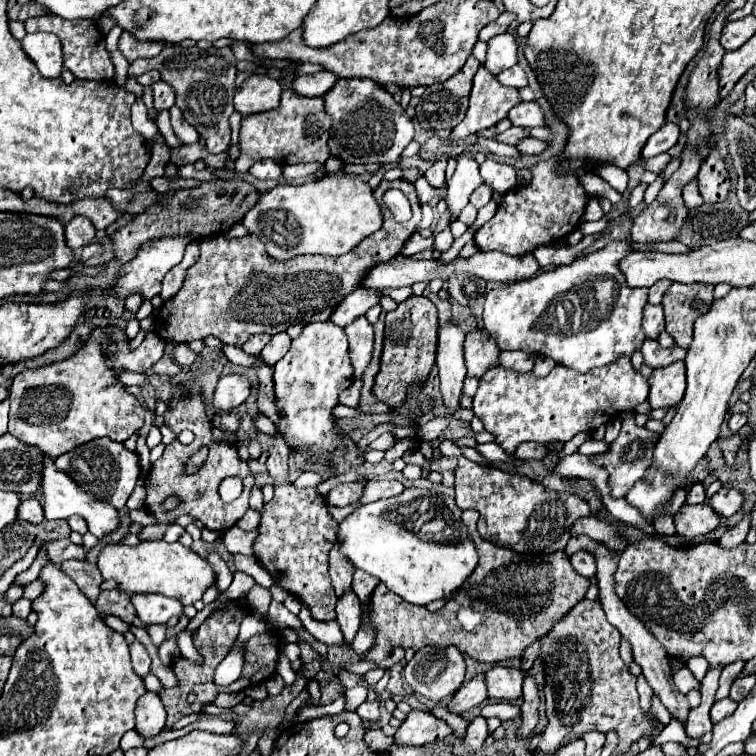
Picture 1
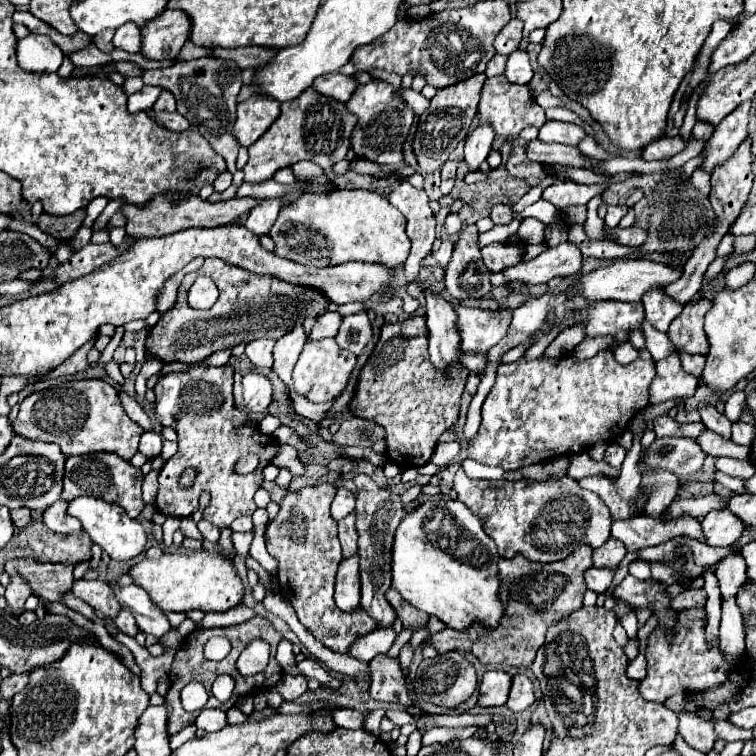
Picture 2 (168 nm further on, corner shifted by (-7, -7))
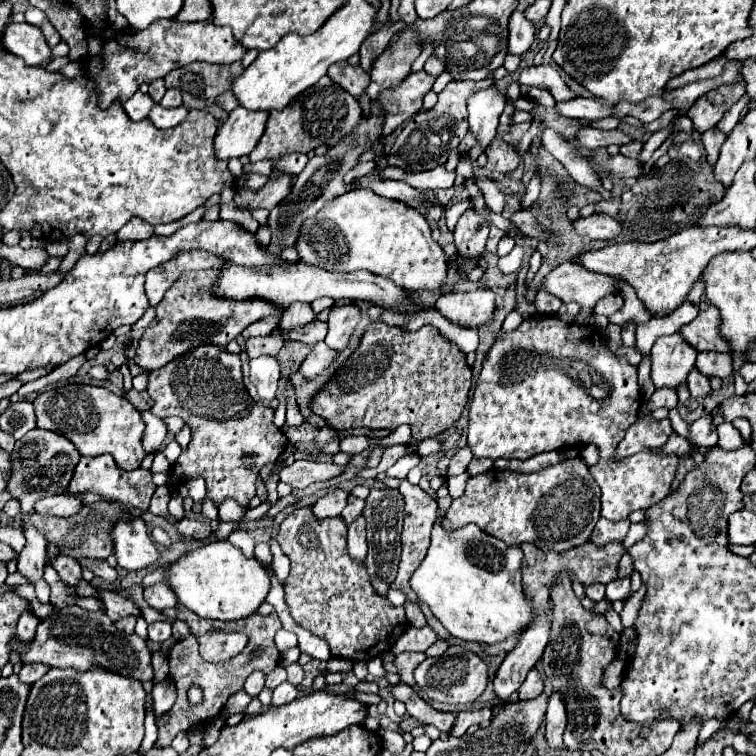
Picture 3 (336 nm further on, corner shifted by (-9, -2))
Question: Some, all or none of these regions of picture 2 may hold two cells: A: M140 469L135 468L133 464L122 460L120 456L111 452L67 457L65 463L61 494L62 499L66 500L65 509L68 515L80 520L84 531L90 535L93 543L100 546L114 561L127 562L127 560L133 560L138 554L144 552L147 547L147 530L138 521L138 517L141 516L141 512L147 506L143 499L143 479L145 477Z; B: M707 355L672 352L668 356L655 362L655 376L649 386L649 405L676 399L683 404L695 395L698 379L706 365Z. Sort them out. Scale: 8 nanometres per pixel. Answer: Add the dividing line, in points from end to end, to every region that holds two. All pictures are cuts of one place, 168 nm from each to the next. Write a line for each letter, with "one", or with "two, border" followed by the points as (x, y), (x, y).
A: two, border (66, 504), (80, 495), (91, 495), (120, 506), (137, 519)
B: two, border (680, 353), (681, 365), (692, 375), (697, 376)

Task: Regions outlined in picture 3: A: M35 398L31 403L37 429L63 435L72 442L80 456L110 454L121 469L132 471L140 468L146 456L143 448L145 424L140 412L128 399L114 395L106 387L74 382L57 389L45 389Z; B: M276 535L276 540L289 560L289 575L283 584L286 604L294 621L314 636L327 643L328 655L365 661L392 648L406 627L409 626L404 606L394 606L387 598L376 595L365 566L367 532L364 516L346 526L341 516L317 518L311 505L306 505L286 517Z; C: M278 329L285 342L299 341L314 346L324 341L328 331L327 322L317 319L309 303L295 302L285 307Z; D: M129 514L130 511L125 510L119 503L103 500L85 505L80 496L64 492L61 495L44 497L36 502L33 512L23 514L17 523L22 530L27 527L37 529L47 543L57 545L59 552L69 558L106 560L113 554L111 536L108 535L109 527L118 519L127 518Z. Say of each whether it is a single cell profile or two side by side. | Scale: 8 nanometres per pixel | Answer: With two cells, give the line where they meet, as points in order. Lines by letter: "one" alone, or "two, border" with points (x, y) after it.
A: one
B: two, border (347, 526), (347, 553), (357, 561), (364, 562)
C: two, border (316, 318), (303, 326), (289, 331), (281, 330)
D: two, border (84, 504), (73, 515), (66, 517), (34, 510)

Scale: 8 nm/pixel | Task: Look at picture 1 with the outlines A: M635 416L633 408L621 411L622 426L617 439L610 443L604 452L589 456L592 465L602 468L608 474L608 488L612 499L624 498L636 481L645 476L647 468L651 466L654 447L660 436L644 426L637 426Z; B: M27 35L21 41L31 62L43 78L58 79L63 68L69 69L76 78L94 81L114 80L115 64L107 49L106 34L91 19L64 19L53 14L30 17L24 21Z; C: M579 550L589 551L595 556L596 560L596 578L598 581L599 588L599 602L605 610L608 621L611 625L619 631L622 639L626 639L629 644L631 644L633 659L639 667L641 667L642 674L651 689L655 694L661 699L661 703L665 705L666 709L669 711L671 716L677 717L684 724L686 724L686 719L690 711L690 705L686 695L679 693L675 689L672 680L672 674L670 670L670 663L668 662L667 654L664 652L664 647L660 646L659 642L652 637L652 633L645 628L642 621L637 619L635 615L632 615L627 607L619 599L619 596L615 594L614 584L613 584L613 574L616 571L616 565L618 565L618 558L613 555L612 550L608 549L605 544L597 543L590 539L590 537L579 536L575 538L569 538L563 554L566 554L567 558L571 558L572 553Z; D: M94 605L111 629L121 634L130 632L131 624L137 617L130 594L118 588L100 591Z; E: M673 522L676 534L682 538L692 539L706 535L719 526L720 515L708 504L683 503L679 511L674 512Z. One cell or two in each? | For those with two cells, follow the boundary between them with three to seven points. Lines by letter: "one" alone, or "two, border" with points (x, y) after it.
A: one
B: two, border (27, 33), (35, 31), (52, 32), (60, 41), (63, 57), (62, 64), (64, 67)
C: one
D: two, border (101, 614), (118, 616), (130, 624)
E: one

